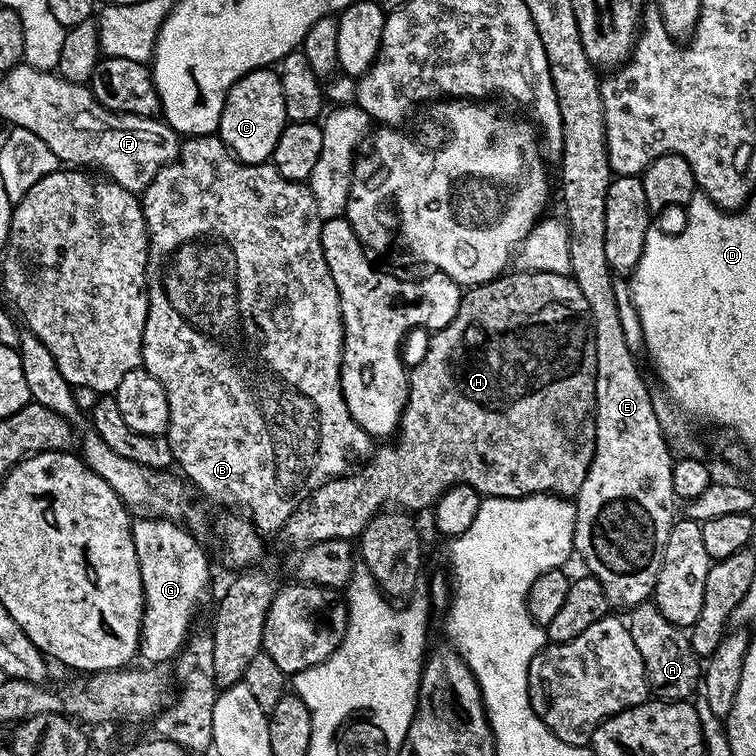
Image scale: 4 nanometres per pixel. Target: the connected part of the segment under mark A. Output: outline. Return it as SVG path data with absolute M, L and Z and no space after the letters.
M645 602L631 609L626 623L630 638L634 638L634 646L638 646L638 654L642 654L651 695L661 700L688 700L691 692L701 687L702 660L694 654L687 631L674 626L654 602Z

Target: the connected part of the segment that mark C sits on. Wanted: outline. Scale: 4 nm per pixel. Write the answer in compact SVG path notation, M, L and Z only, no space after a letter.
M259 68L246 74L228 91L218 118L220 141L229 152L244 164L263 164L271 161L274 146L286 123L286 106L282 98L280 77L272 68Z

